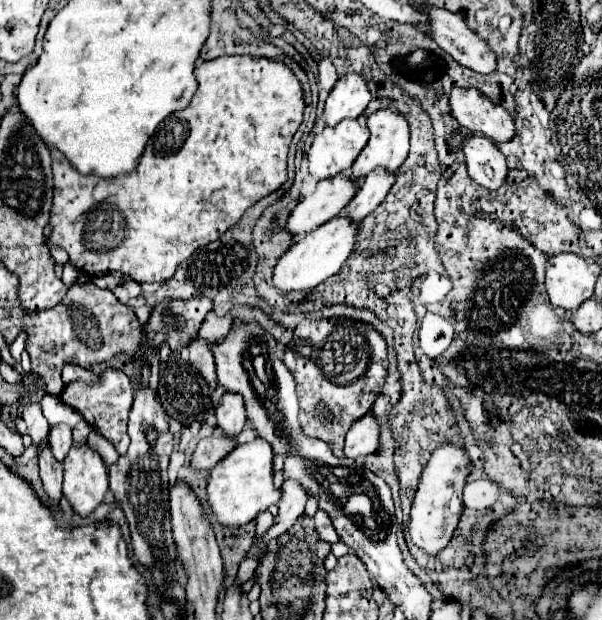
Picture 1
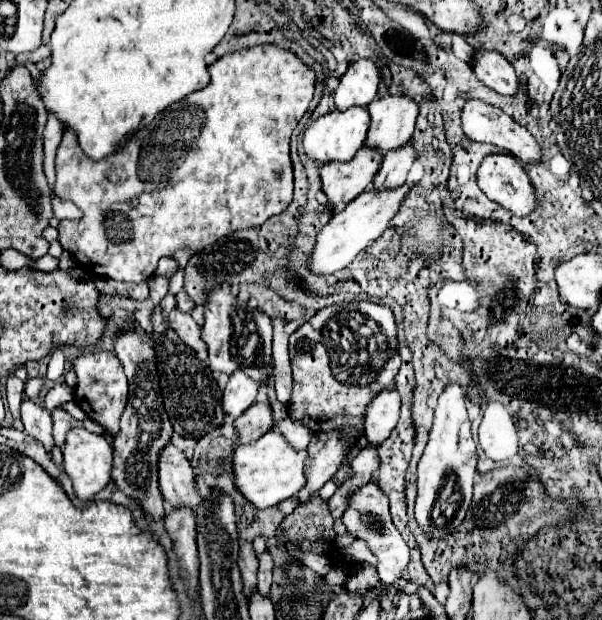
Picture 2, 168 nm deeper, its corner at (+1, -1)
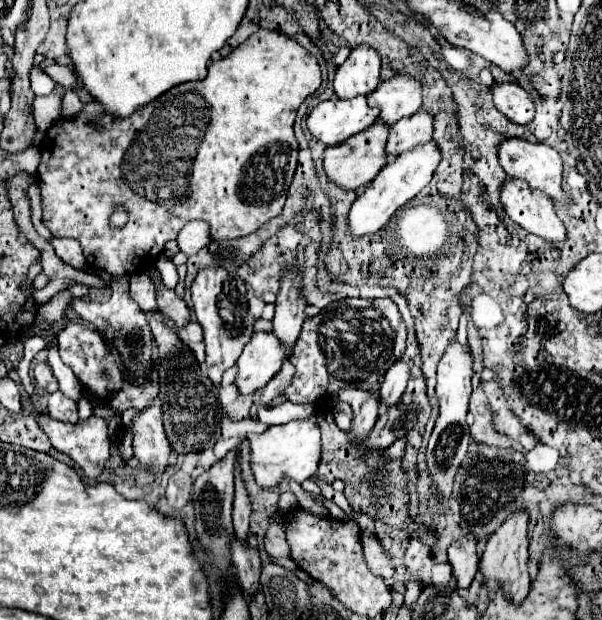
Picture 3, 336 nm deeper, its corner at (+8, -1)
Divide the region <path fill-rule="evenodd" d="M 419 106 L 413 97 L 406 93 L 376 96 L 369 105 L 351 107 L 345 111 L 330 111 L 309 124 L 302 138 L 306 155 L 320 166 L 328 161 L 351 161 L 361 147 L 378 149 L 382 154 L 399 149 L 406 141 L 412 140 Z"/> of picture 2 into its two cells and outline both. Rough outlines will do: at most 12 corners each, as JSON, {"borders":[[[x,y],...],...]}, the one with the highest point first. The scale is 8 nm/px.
{"borders":[[[376,96],[365,146],[384,154],[412,140],[419,106]],[[366,106],[309,124],[306,155],[320,166],[351,161],[365,146]]]}

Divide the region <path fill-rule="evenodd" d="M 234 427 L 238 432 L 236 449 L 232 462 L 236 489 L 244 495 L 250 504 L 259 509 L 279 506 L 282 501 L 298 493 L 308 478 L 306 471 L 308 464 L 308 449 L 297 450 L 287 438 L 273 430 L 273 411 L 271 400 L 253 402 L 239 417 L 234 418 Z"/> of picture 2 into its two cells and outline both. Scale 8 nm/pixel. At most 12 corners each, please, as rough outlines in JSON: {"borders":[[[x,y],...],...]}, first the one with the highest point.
{"borders":[[[271,400],[253,402],[234,418],[236,446],[273,428]],[[272,429],[234,449],[236,489],[259,509],[306,485],[308,449]]]}

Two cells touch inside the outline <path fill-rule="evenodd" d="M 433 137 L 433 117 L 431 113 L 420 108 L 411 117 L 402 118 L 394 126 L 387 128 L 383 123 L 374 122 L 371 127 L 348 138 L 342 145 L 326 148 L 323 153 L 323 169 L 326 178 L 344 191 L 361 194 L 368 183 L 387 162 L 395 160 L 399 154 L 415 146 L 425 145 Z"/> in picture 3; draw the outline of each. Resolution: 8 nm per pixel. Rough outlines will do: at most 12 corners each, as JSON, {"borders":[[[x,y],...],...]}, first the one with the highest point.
{"borders":[[[420,108],[390,126],[387,162],[432,137],[433,117]],[[374,122],[326,148],[326,178],[361,194],[387,164],[389,128]]]}

